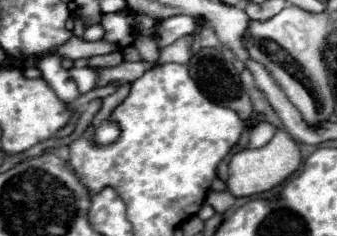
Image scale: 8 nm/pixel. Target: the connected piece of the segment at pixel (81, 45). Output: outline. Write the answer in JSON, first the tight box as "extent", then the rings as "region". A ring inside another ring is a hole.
{"extent":[57,38,123,60],"region":[[[71,38],[69,42],[65,42],[57,52],[65,58],[71,60],[79,60],[79,58],[91,58],[91,56],[99,56],[99,54],[111,54],[111,52],[121,52],[123,48],[105,40],[99,42],[87,42],[81,38]]]}

